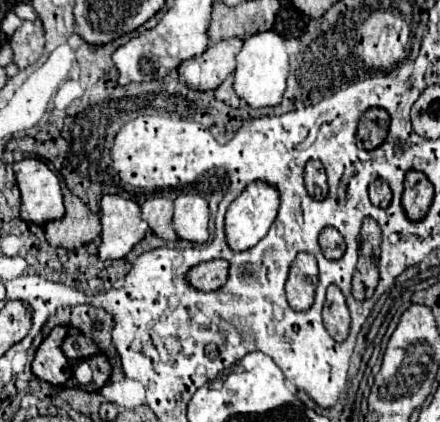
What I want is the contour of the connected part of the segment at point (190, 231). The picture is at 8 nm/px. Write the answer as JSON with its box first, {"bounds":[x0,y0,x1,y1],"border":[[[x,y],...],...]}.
{"bounds":[173,195,209,243],"border":[[[179,195],[175,199],[173,227],[175,233],[193,243],[207,243],[209,239],[209,205],[201,195]]]}

